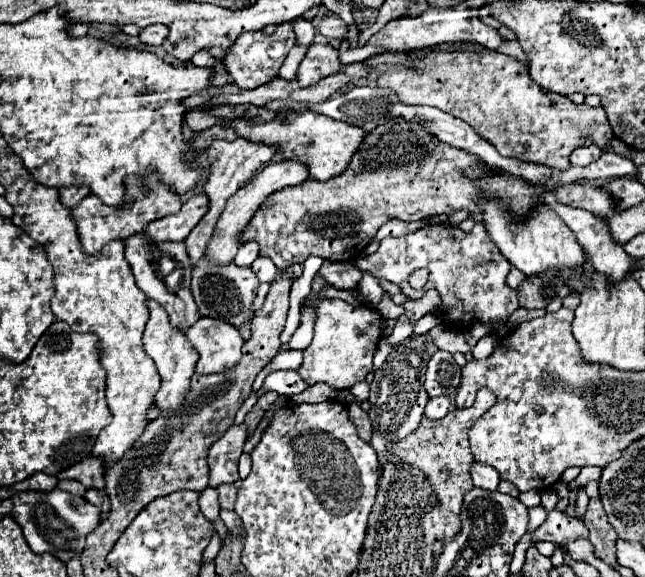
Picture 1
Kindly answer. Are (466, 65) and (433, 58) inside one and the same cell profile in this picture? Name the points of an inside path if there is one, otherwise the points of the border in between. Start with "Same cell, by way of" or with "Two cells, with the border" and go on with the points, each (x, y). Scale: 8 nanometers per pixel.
Same cell, by way of (446, 68)

